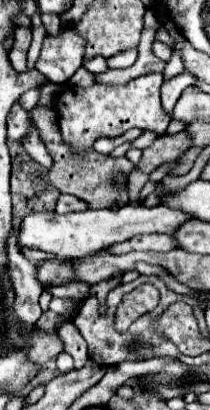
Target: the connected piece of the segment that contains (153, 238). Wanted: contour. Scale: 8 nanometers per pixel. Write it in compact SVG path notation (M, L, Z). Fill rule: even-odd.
M137 235L125 243L111 245L107 253L111 255L121 255L121 253L131 253L131 251L161 251L167 253L171 249L177 249L179 243L171 235Z

